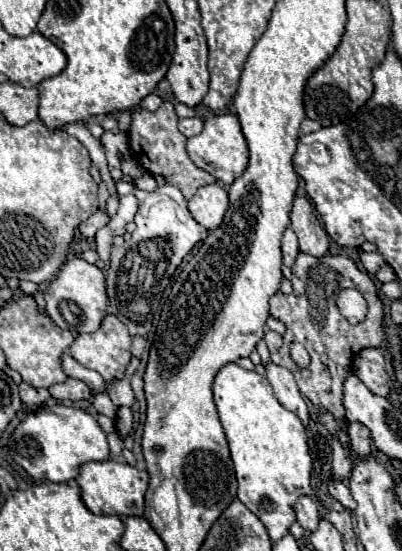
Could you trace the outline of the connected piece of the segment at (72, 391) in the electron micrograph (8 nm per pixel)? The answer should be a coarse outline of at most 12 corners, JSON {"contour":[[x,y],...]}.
{"contour":[[79,379],[49,387],[59,401],[91,401],[91,389]]}

